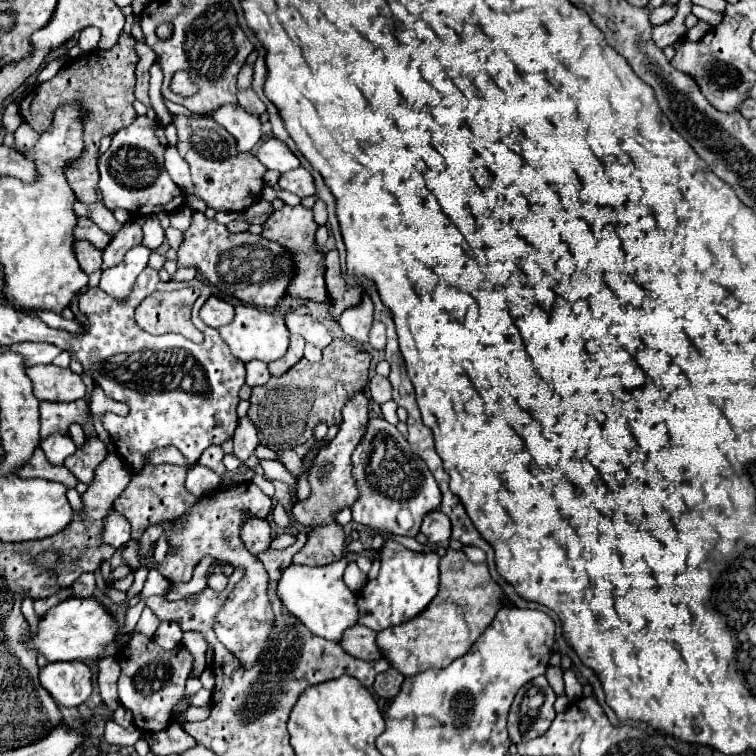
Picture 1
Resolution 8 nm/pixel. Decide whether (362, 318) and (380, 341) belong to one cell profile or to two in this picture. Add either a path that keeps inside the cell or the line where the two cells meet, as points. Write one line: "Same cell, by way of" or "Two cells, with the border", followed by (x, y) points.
Two cells, with the border (368, 348), (370, 330), (372, 329), (373, 321)

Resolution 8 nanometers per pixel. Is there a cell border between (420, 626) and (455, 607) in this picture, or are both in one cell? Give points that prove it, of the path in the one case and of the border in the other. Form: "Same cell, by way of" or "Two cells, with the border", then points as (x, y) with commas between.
Same cell, by way of (439, 619)

